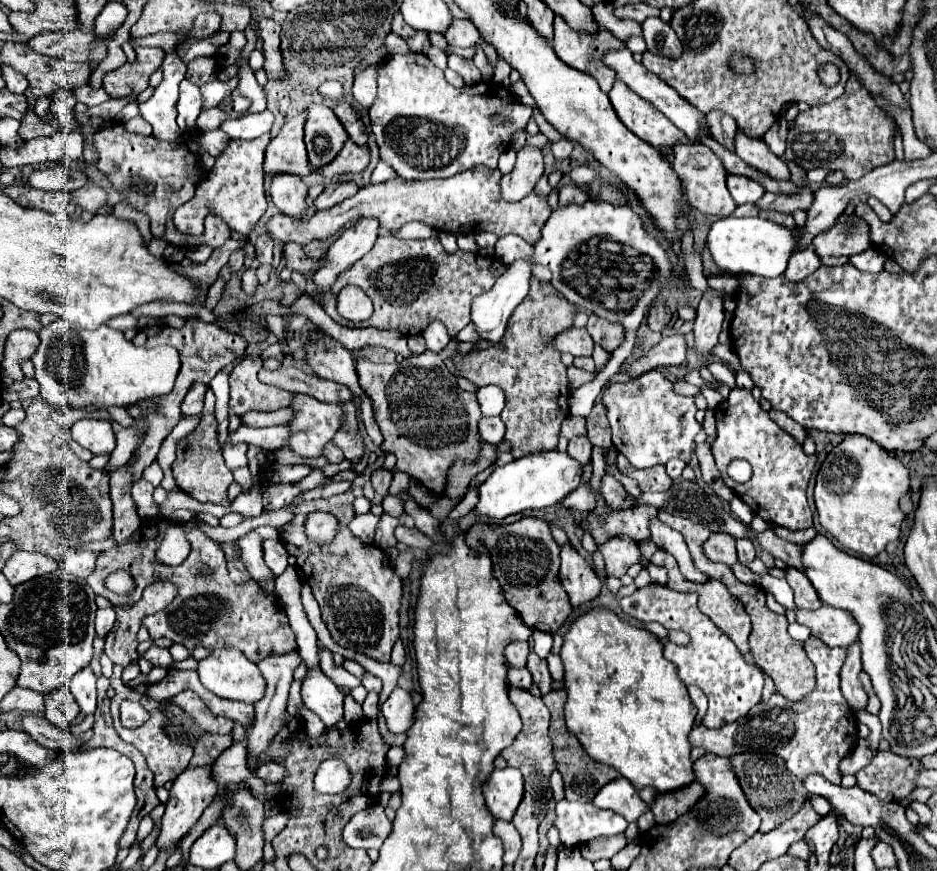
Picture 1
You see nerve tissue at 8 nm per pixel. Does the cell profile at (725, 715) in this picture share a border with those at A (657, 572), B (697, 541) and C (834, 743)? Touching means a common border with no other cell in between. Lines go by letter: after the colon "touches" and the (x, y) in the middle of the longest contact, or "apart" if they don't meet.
A: touches (659, 584)
B: touches (760, 668)
C: touches (730, 722)

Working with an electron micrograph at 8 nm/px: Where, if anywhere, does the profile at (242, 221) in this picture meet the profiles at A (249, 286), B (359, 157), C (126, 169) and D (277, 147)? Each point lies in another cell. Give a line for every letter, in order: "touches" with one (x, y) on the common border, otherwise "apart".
A: apart
B: apart
C: touches (203, 222)
D: touches (264, 155)

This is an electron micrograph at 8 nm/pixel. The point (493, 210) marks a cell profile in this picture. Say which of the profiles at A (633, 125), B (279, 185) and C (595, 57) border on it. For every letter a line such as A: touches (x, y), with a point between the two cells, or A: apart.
A: apart
B: touches (292, 217)
C: apart

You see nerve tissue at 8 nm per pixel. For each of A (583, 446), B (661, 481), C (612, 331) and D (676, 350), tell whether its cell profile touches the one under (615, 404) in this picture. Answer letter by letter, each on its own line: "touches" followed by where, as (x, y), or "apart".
A: apart
B: touches (635, 466)
C: apart
D: touches (644, 373)

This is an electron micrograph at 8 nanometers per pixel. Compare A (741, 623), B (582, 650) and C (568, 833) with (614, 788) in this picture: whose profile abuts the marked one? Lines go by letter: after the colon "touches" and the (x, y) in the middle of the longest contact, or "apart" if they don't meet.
A: apart
B: touches (630, 782)
C: touches (610, 810)

